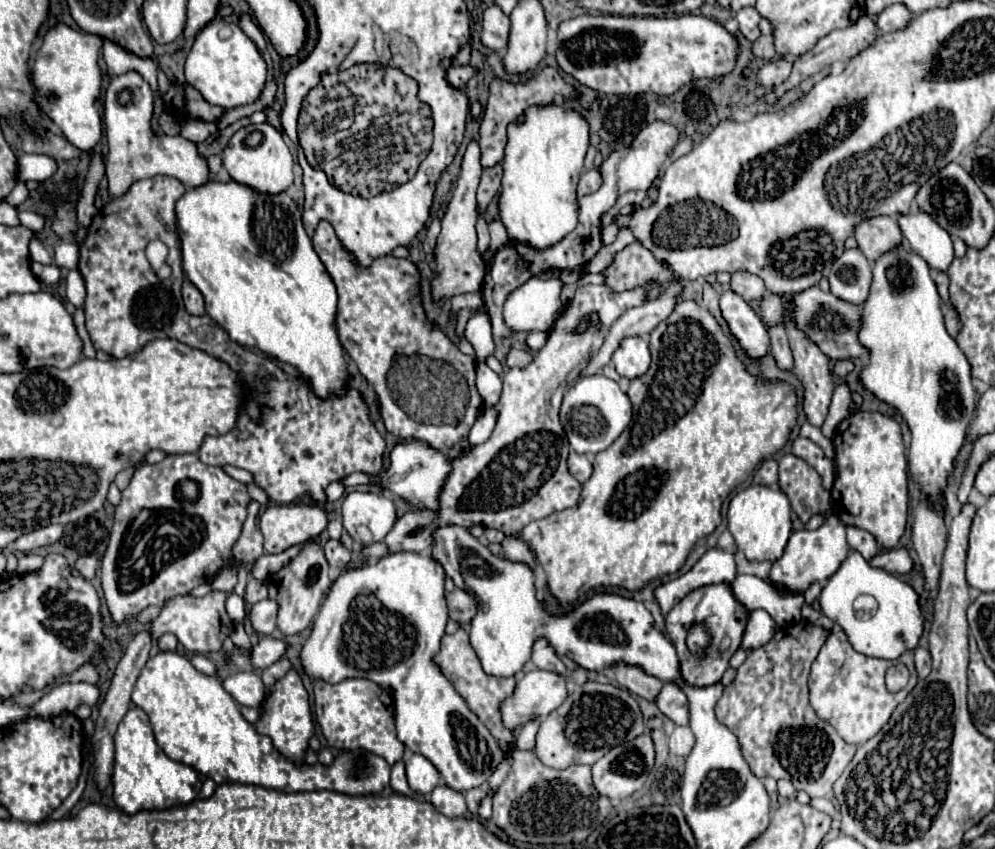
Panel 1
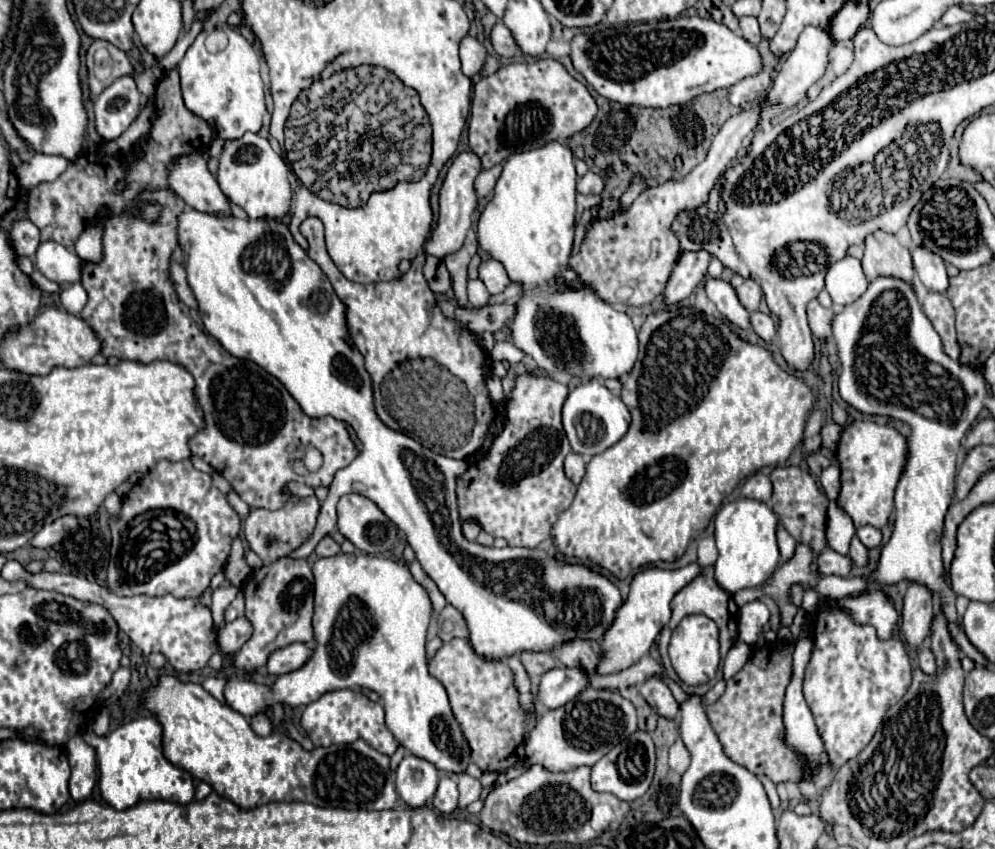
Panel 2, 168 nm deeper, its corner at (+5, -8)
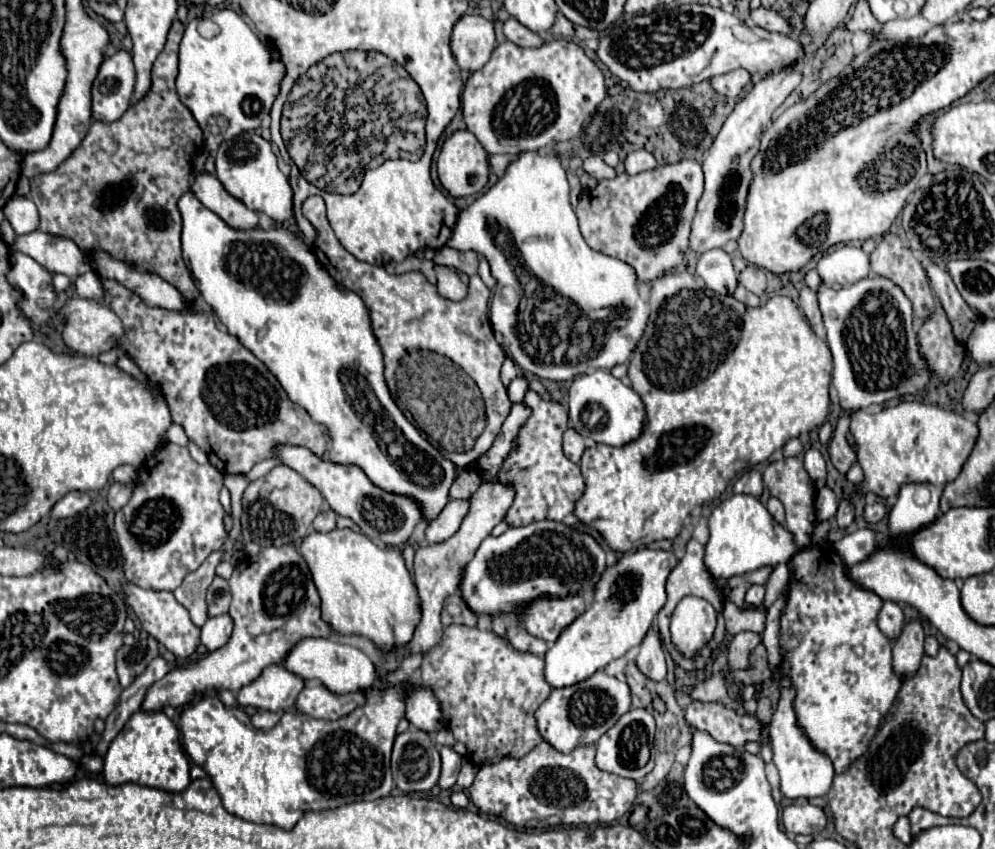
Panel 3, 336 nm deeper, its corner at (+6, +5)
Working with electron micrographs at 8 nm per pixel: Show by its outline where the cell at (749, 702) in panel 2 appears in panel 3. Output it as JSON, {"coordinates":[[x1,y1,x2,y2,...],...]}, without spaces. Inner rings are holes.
{"coordinates":[[692,701,686,709,686,721,692,729,708,731,716,741,732,747,744,747,748,741,762,741,762,723,756,715,738,715,724,703]]}

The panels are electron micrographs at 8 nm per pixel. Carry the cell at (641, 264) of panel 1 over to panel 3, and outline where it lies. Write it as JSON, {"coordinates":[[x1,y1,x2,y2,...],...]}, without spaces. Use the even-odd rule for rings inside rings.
{"coordinates":[[682,159,674,165,662,165,658,169,644,171,638,175,622,173,622,175,616,175,616,179,600,181,596,189,582,195,576,207,580,233,594,251,600,251,604,255,610,255,628,263,636,271,638,281,648,283,668,273,684,259,688,251,690,223,702,193,704,193,704,171,702,171,702,163,698,163,696,159]]}

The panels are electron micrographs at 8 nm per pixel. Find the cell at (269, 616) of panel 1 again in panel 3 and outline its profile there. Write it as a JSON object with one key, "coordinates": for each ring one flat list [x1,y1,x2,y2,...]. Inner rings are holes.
{"coordinates":[[230,615,210,617,202,627,200,639,208,647,208,651,216,651,228,643,228,639,232,635,232,627,234,627,234,621]]}

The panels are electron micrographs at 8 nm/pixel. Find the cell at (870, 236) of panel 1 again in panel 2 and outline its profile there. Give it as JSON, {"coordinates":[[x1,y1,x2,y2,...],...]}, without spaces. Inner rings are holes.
{"coordinates":[[873,232,865,238,865,256,863,256,863,270,867,280,875,280,877,276,893,276,913,284,913,262,911,254,893,234,887,232]]}

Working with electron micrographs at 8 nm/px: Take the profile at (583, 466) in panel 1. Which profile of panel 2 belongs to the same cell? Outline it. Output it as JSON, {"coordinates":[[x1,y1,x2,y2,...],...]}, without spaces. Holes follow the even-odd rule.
{"coordinates":[[569,452,565,458,565,474,571,478,575,484,579,484,585,476,585,460,577,452]]}

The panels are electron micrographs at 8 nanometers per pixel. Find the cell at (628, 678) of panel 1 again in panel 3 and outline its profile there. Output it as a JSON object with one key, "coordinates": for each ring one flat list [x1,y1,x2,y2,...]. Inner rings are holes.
{"coordinates":[[540,599,528,607,528,615,518,619,538,639,556,643,560,633,586,609,584,599]]}

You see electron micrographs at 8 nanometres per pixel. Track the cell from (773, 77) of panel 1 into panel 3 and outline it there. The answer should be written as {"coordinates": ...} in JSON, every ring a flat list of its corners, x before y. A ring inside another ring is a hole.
{"coordinates":[[736,69,736,71,724,73,724,75,712,77,710,83,724,97,738,97,744,91,744,87,750,83,750,79,752,79,752,75,748,71]]}

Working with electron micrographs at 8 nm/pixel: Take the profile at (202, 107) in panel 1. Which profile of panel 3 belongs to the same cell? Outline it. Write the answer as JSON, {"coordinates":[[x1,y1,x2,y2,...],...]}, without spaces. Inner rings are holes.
{"coordinates":[[178,19,172,23,168,41,154,61,152,67,152,87,148,95,134,103,118,121,100,123,94,121,88,135,80,147,54,169,52,173,42,173,32,179,32,201,40,213,40,229,44,233,60,235,72,239,82,251,90,253,94,249,108,251,112,257,134,263,140,269,160,275,166,283,176,287,188,301,200,297,190,271,182,259,182,219,178,213,178,199,190,189,192,181,192,157,198,151,198,143,204,143,204,135,194,115,180,103,176,93,178,77,178,47,182,41,186,25]]}

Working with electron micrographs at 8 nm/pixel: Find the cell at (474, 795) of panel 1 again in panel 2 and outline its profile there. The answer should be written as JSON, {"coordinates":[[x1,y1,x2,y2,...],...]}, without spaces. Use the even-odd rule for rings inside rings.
{"coordinates":[[461,772,461,776,457,776,455,780,459,786,459,808,467,808,471,802,479,800,483,786,477,778,469,776,467,772]]}

